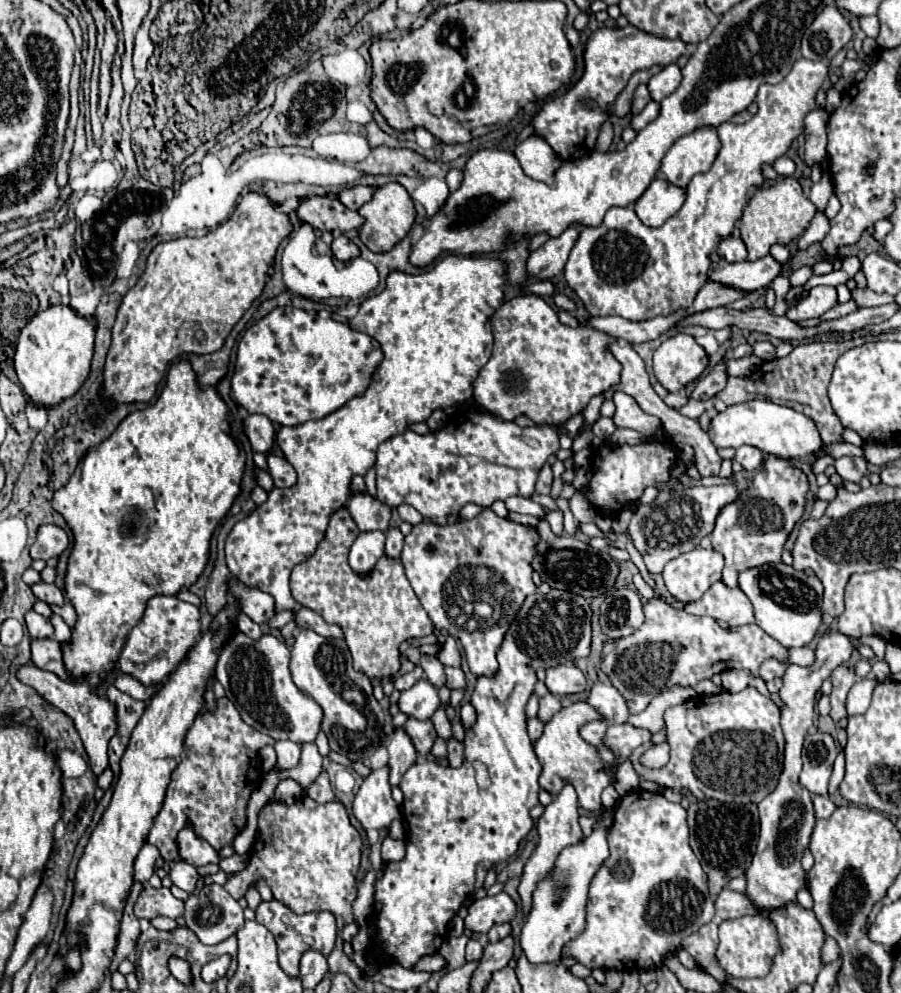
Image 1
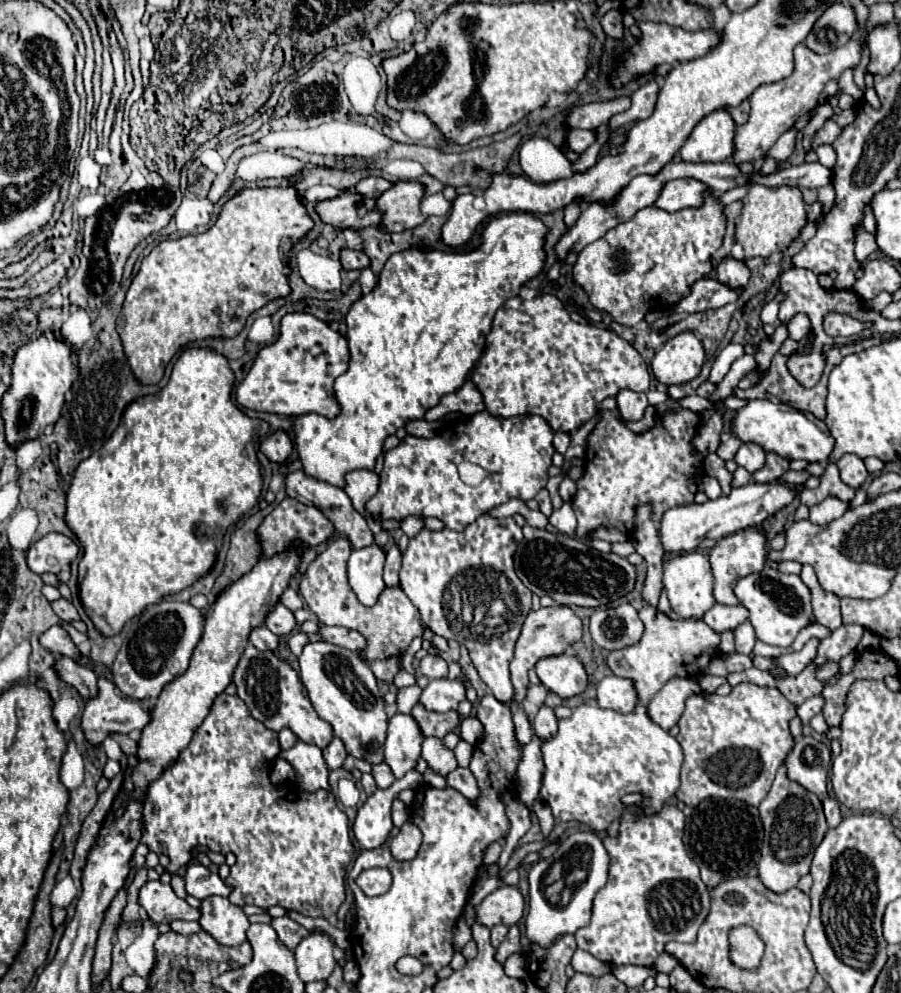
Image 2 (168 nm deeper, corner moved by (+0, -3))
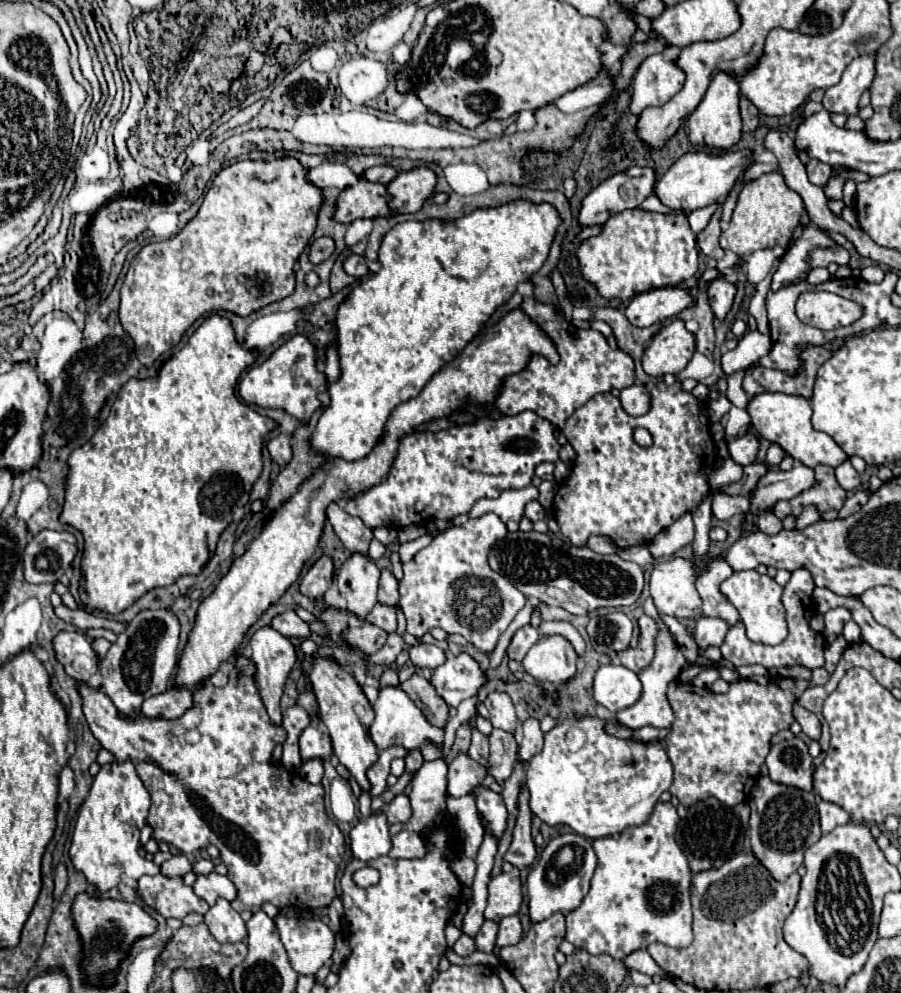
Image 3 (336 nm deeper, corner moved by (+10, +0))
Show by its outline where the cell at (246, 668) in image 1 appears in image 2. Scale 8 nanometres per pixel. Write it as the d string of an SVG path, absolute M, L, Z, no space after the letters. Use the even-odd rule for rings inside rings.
M248 645L238 661L232 681L238 687L238 697L246 701L252 717L262 721L268 729L290 727L300 741L312 743L320 749L324 749L332 741L334 735L332 735L330 723L322 721L318 713L314 713L310 699L302 695L302 683L298 679L298 673L292 671L290 665L280 657L276 657L274 653L258 651L254 649L254 645Z

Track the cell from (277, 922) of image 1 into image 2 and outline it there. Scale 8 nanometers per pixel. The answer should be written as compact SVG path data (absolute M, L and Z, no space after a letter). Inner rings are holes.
M280 917L280 919L272 919L272 927L276 929L280 941L288 947L288 949L296 949L298 941L302 941L302 937L306 937L306 931L300 923L292 921L290 917Z

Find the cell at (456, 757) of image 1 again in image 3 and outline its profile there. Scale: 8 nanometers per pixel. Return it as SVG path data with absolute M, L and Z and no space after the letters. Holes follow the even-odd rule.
M476 786L476 790L470 790L470 796L476 798L476 806L480 810L480 816L488 824L490 832L496 838L500 838L506 828L506 818L508 818L502 796L484 788L484 786Z

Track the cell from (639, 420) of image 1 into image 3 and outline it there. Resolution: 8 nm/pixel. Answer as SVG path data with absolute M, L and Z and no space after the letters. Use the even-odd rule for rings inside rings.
M628 386L620 392L620 402L622 402L622 408L624 412L632 414L632 416L640 416L640 414L646 414L648 408L650 408L650 396L648 396L648 390L646 386Z

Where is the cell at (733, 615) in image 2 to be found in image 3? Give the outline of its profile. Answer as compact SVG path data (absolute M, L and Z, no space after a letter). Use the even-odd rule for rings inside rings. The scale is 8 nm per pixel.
M700 616L696 622L696 644L700 648L706 646L720 646L724 642L724 636L728 632L728 624L722 618L708 618L708 616Z

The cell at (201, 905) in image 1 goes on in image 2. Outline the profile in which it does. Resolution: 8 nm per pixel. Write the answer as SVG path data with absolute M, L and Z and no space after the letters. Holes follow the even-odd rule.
M208 897L200 905L202 917L200 925L218 943L228 947L238 947L246 941L246 931L250 927L248 917L226 897Z

